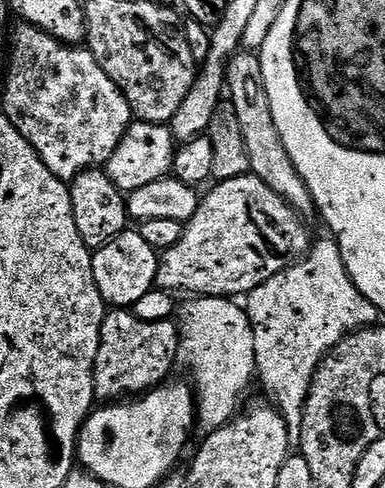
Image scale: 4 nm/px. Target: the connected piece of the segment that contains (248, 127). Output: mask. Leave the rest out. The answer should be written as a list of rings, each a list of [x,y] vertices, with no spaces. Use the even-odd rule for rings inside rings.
[[[243,50],[231,57],[227,66],[226,91],[237,110],[237,119],[241,121],[241,134],[245,134],[245,150],[249,150],[250,175],[261,178],[273,194],[281,194],[290,208],[300,214],[314,213],[315,200],[311,196],[309,186],[297,174],[293,166],[293,158],[289,158],[289,150],[285,150],[285,142],[281,142],[277,126],[273,122],[273,110],[269,106],[269,94],[263,85],[261,62],[258,55],[251,50]]]

